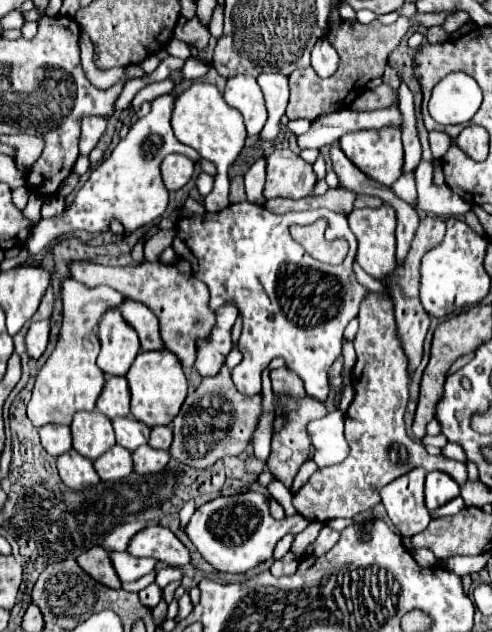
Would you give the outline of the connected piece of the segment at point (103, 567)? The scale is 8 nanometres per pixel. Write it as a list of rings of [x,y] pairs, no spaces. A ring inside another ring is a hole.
[[[94,546],[84,554],[80,554],[78,564],[80,568],[86,568],[86,572],[90,572],[90,576],[94,576],[94,580],[98,580],[100,584],[106,584],[108,588],[114,588],[114,590],[122,588],[122,582],[112,566],[108,552],[102,550],[100,546]]]

